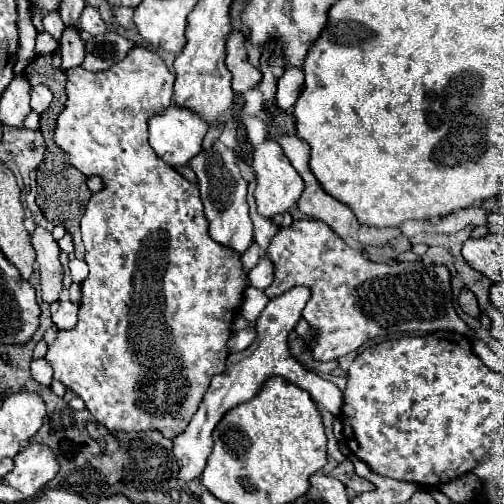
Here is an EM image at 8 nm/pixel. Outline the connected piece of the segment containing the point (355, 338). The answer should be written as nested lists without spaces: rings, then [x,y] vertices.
[[[312,219],[294,221],[292,227],[280,227],[266,255],[276,267],[274,283],[264,291],[268,297],[282,295],[294,285],[308,285],[312,289],[302,317],[318,333],[310,349],[320,361],[348,355],[368,339],[380,335],[452,331],[476,339],[474,329],[454,309],[450,271],[446,265],[430,261],[374,263],[360,249],[344,243],[326,223]]]

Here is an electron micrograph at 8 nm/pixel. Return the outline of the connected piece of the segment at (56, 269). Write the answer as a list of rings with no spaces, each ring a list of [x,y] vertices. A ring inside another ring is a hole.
[[[36,227],[32,235],[32,247],[36,251],[36,261],[40,269],[40,285],[42,285],[42,299],[46,303],[58,303],[62,293],[62,265],[60,265],[60,247],[54,241],[52,233],[48,233],[42,227]]]

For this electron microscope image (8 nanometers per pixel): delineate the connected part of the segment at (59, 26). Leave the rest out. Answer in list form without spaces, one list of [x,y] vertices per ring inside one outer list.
[[[50,11],[46,17],[44,17],[44,29],[48,33],[52,33],[58,41],[60,41],[60,35],[62,35],[62,29],[64,29],[64,23],[60,19],[60,11]]]

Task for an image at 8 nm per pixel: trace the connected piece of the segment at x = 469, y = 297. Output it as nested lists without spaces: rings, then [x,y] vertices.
[[[466,287],[460,291],[458,305],[462,307],[464,313],[468,313],[468,315],[472,315],[472,317],[478,317],[478,315],[480,315],[480,307],[478,307],[478,303],[476,303],[476,297],[474,297],[474,293],[472,293],[470,289],[466,289]]]

